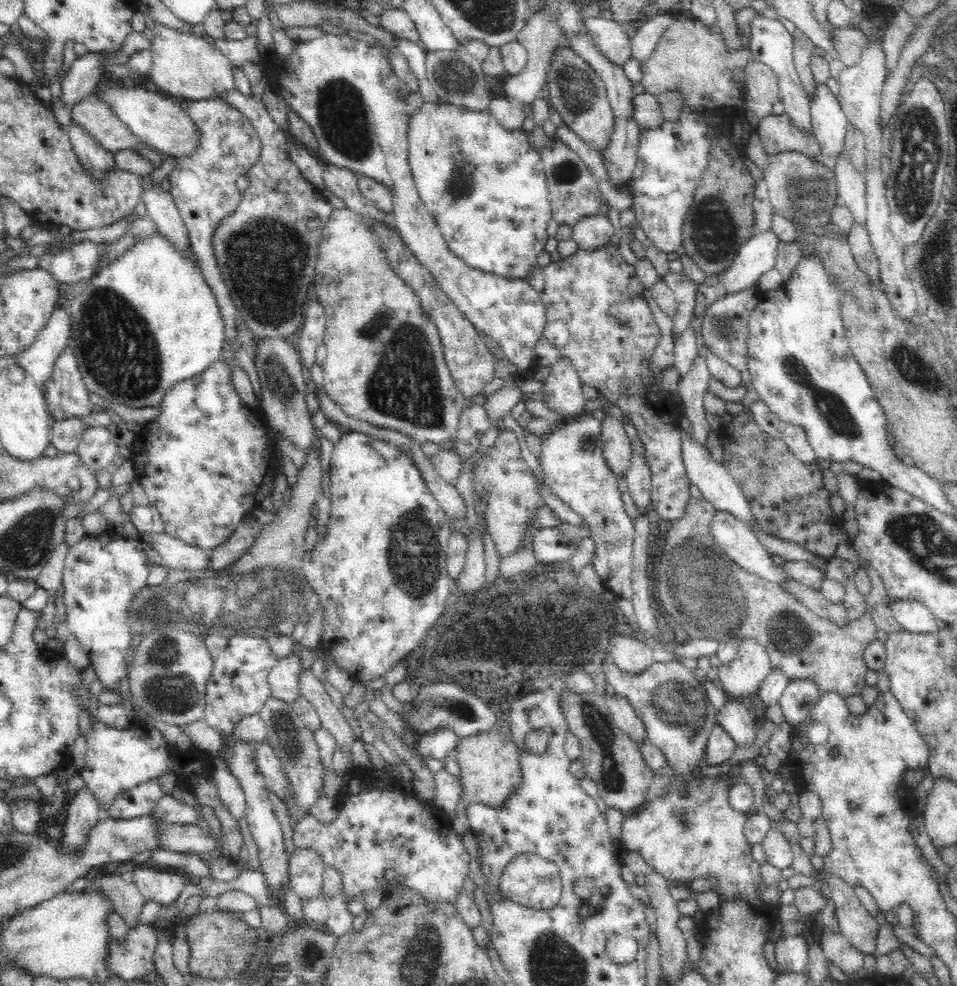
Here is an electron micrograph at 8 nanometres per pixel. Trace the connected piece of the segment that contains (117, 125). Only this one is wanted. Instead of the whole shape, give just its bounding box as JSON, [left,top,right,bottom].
[71,94,144,154]

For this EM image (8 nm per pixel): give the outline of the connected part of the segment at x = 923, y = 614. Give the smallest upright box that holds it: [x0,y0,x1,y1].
[889,601,938,633]

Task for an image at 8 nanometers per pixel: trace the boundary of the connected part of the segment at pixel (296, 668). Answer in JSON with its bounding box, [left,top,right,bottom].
[267,652,304,704]

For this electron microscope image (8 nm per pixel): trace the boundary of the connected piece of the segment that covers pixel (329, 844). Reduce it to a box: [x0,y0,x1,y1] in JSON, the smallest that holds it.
[292,770,470,904]

